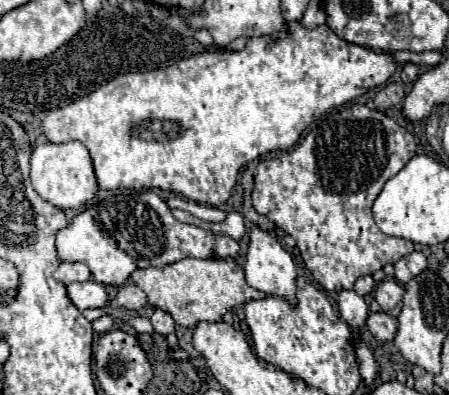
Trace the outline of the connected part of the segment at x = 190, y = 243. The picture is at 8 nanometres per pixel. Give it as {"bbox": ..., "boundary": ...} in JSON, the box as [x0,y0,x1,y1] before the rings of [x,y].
{"bbox":[56,190,240,286],"boundary":[[[152,190],[146,192],[134,192],[134,194],[114,194],[108,196],[106,200],[98,202],[96,206],[86,208],[84,212],[76,214],[66,228],[62,228],[56,236],[56,252],[60,260],[66,262],[84,262],[92,278],[98,284],[112,284],[112,286],[122,286],[132,270],[136,268],[148,268],[148,266],[166,266],[172,262],[178,262],[182,258],[212,258],[212,252],[216,252],[220,258],[236,258],[240,252],[240,244],[230,238],[230,236],[216,236],[208,230],[202,230],[192,224],[182,224],[176,218],[172,218],[172,212],[168,204]]]}

